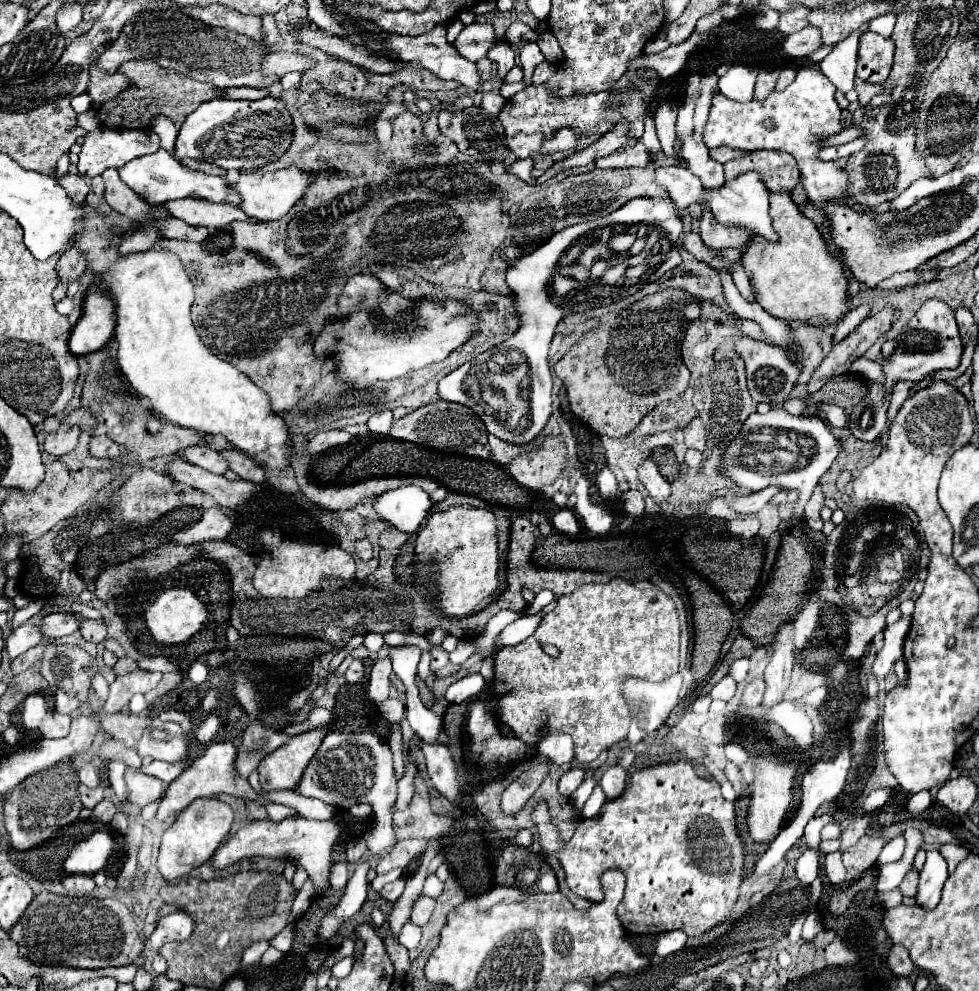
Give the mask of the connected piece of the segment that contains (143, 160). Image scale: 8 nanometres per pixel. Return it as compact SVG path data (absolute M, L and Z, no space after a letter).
M158 149L152 155L144 155L138 157L130 163L126 163L124 167L118 169L122 181L142 199L146 199L150 205L158 205L158 203L166 203L170 199L180 199L180 197L190 197L190 195L198 195L204 199L210 199L214 203L228 203L238 207L238 203L242 201L238 191L234 191L232 185L228 185L222 177L210 177L198 171L192 171L188 167L184 167L178 159L174 159L168 151Z

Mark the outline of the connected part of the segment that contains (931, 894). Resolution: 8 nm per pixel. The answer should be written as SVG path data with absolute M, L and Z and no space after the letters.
M930 849L926 863L920 871L918 891L916 891L916 905L924 909L934 909L940 903L944 881L948 879L946 861L942 859L938 849Z

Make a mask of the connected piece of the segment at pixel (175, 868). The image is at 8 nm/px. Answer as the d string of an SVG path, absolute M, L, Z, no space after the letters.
M204 797L190 803L162 837L160 855L158 855L158 869L162 877L166 881L174 881L188 875L192 869L200 867L202 863L206 863L214 855L222 839L228 837L232 823L234 823L234 809L224 801L218 801L214 797Z

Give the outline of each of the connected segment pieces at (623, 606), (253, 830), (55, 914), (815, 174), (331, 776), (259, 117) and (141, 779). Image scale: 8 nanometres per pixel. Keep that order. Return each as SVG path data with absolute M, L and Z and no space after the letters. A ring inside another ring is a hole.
M620 577L604 585L584 585L576 589L572 595L560 595L556 599L556 607L542 619L534 635L530 635L524 643L514 647L502 647L500 651L496 651L492 689L496 695L496 709L500 713L500 721L506 723L514 731L514 735L524 743L540 741L540 733L544 729L548 733L572 735L576 759L580 763L596 761L602 751L618 745L620 741L626 739L626 735L630 745L636 745L646 735L656 731L662 723L668 723L670 737L674 737L676 752L678 751L678 715L671 716L670 713L676 707L678 691L682 687L682 675L676 673L678 647L680 647L680 623L678 623L676 607L672 599L664 595L656 585L648 581L628 583L626 579ZM542 643L554 645L560 651L560 655L558 657L546 655ZM626 677L638 677L638 679L628 679L624 683L626 687L622 693L622 681Z
M290 817L280 823L274 823L270 819L266 821L252 821L238 829L226 843L220 845L220 849L214 855L214 867L224 869L230 863L236 863L244 857L256 857L256 855L266 855L266 857L282 857L282 859L294 859L296 865L302 865L308 875L314 879L316 885L316 895L324 893L328 889L328 879L330 879L330 853L334 841L340 837L340 827L332 821L310 821L304 817Z
M42 891L32 899L8 935L18 943L24 959L52 967L122 967L130 965L144 951L144 939L138 935L134 915L118 899L64 897Z
M800 67L800 71L796 73L796 79L784 89L784 91L772 91L768 95L768 99L764 103L752 99L750 103L738 103L732 101L728 97L724 97L722 93L718 93L712 99L712 107L710 107L710 115L708 115L708 133L704 133L704 143L708 149L712 147L720 147L720 145L728 145L732 149L744 149L744 151L756 151L756 149L782 149L790 155L794 155L798 169L800 169L800 179L802 179L802 187L808 195L808 199L816 205L824 205L824 203L846 203L850 207L856 207L858 203L854 203L854 199L850 197L850 179L848 173L836 163L836 161L822 161L818 157L820 153L820 139L824 137L832 137L836 133L842 131L842 109L838 107L836 99L834 99L836 87L828 81L828 77L818 69L818 67ZM764 119L772 119L774 121L774 129L766 129L764 127Z
M328 733L318 747L314 759L310 759L306 771L302 773L302 783L298 783L296 793L312 799L320 799L328 805L350 809L356 803L370 803L372 807L392 807L396 803L396 777L392 767L392 751L386 741L372 733Z
M214 99L202 103L194 113L186 117L176 139L176 157L208 161L224 169L254 171L280 159L282 153L286 153L292 143L292 131L292 117L282 99Z
M126 769L124 779L126 779L126 801L136 807L154 803L164 795L164 783L160 779L144 775L136 769Z

